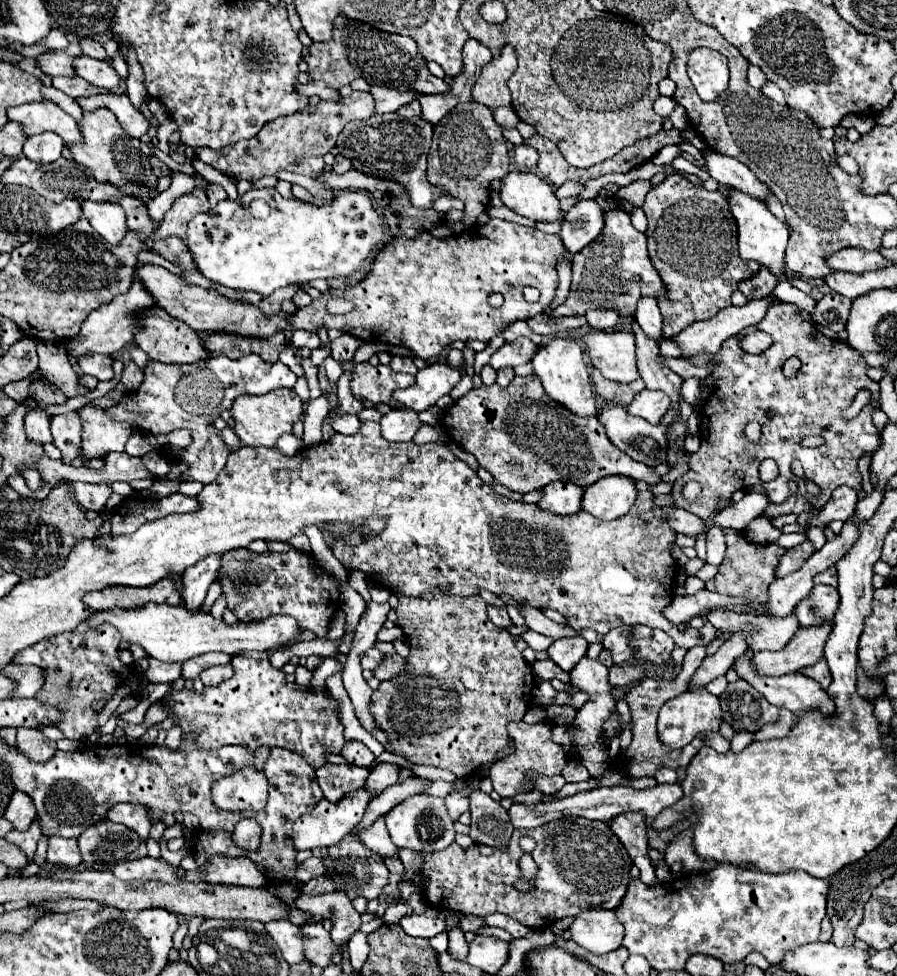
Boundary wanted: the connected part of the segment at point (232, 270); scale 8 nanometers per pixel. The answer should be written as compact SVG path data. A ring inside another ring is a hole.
M252 189L236 201L220 201L206 213L198 213L186 231L186 249L190 251L196 269L210 281L220 283L230 289L256 291L260 295L270 295L280 287L292 283L308 283L314 279L334 279L352 275L362 261L366 261L384 243L384 229L378 213L372 207L368 193L364 191L342 191L336 193L328 207L316 207L300 199L282 199L276 189ZM252 205L268 205L268 213L260 217L252 211Z

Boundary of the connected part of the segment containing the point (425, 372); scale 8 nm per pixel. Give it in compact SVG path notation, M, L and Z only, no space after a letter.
M466 359L460 361L460 367L450 367L446 361L432 363L418 371L418 379L412 387L394 391L394 399L414 411L424 411L432 407L440 397L448 395L452 387L460 381L464 371Z

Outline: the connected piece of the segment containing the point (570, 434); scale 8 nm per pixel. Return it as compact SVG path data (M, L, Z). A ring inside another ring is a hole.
M536 375L514 377L506 389L496 383L490 387L482 385L454 401L448 415L442 415L442 427L446 435L472 453L500 485L516 493L530 493L550 481L568 481L578 487L588 487L608 475L628 475L630 479L644 479L648 485L662 481L662 475L654 473L652 467L620 451L604 435L598 417L580 419L564 411L558 403L552 403L542 391Z

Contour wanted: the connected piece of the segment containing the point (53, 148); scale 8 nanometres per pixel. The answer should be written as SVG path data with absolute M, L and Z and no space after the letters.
M38 133L24 141L24 155L30 161L38 163L50 163L60 157L60 151L64 147L64 141L56 133Z

